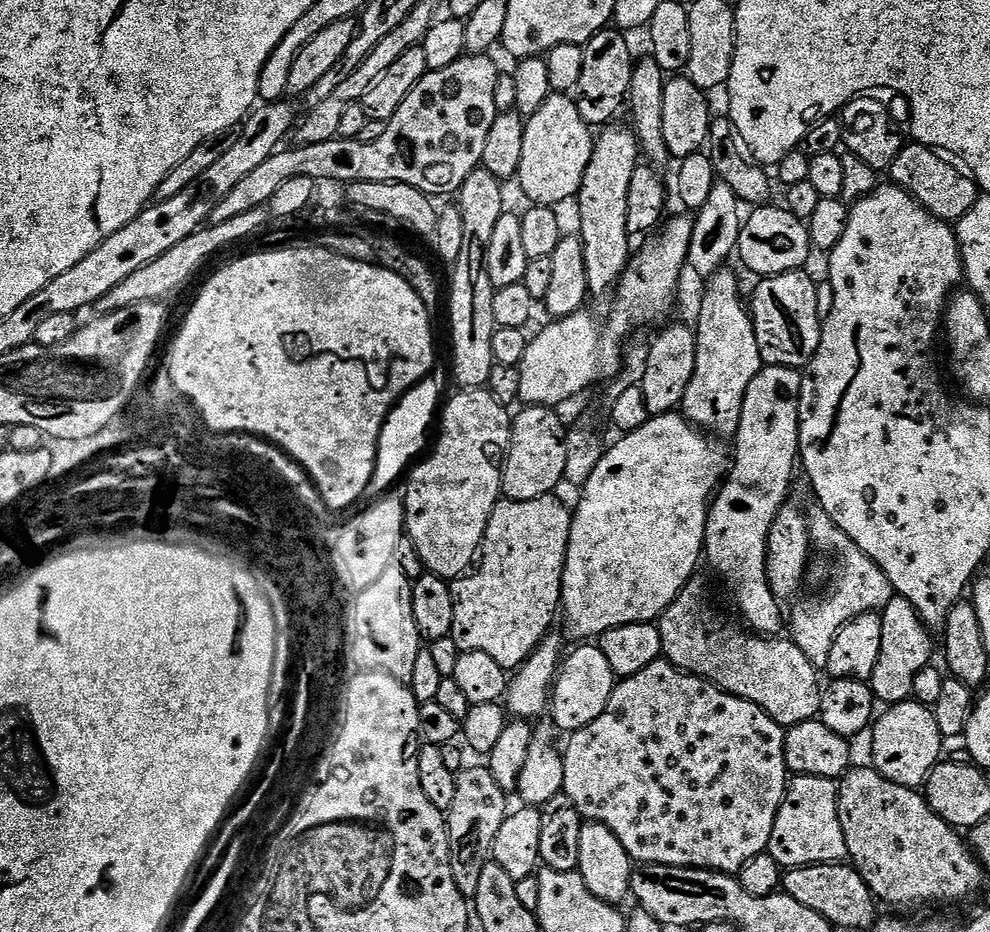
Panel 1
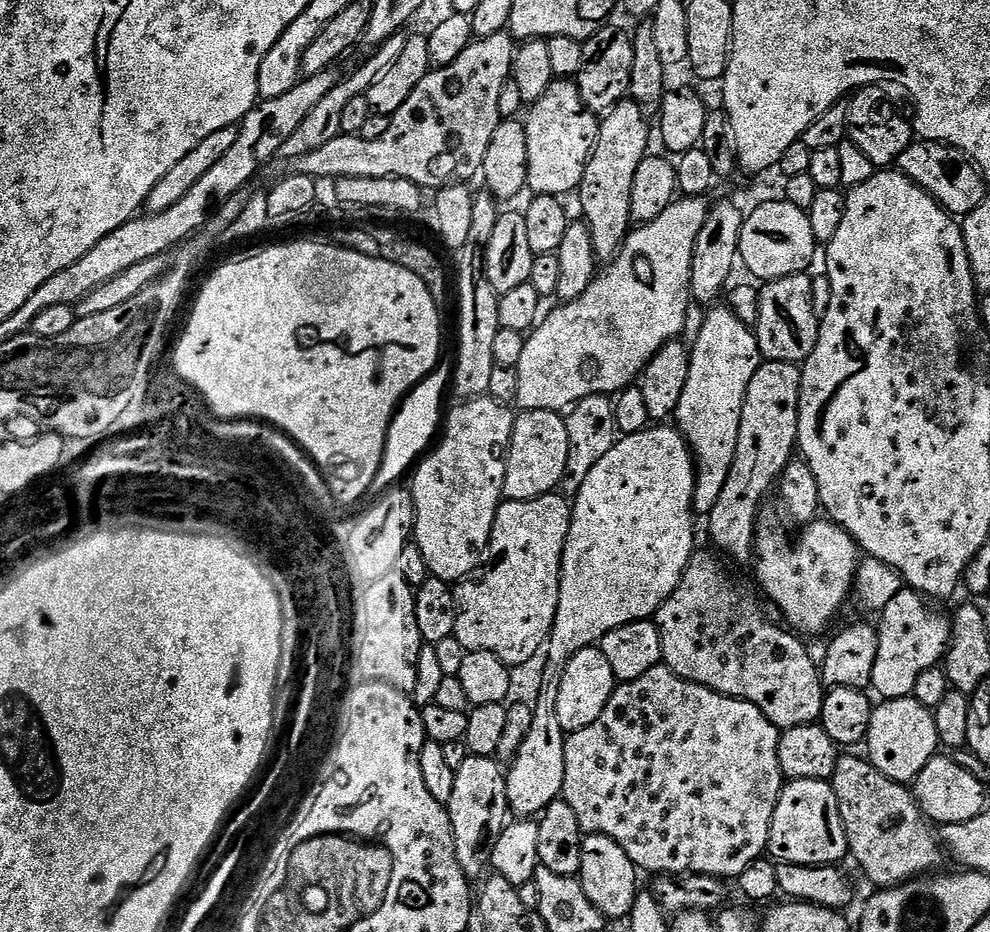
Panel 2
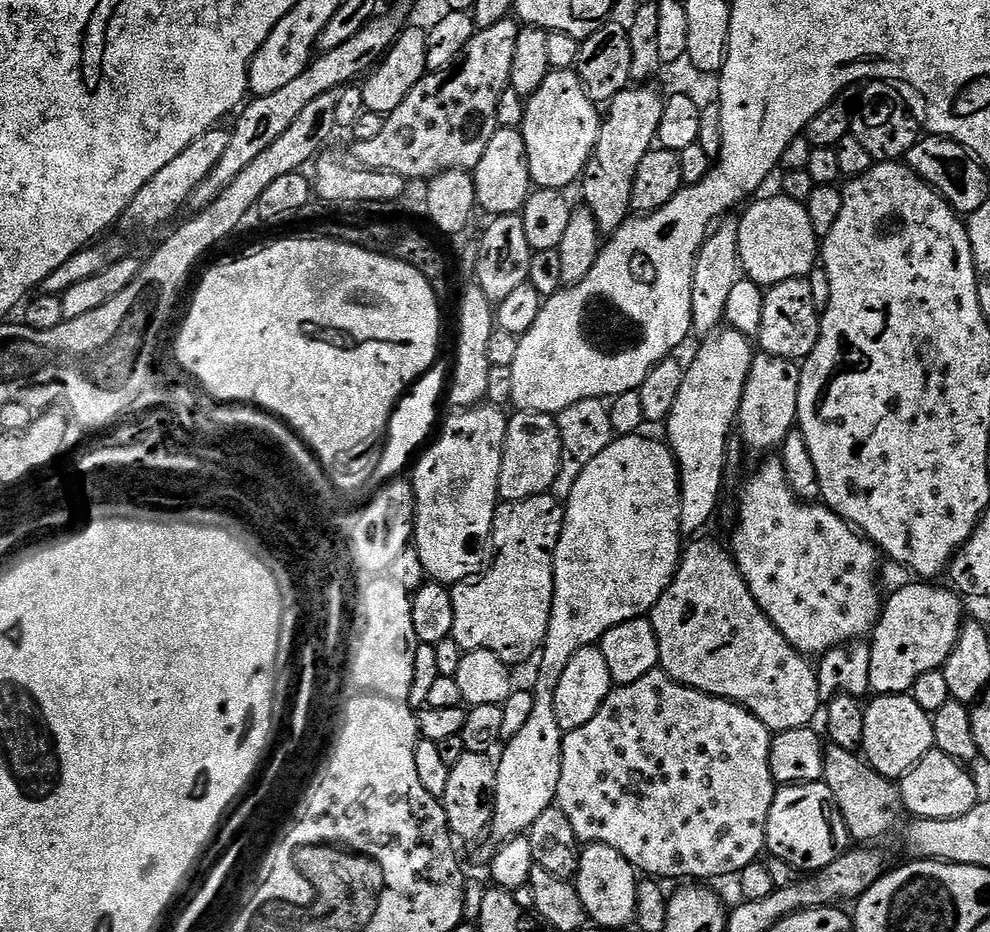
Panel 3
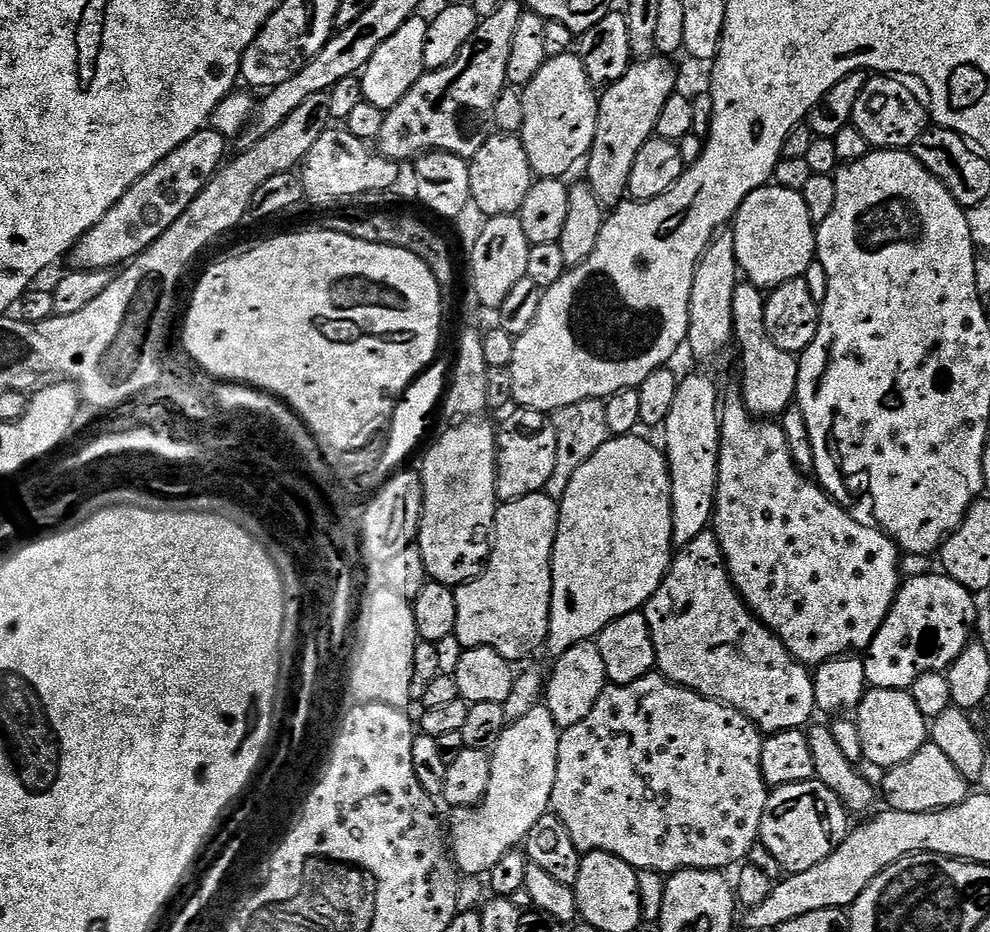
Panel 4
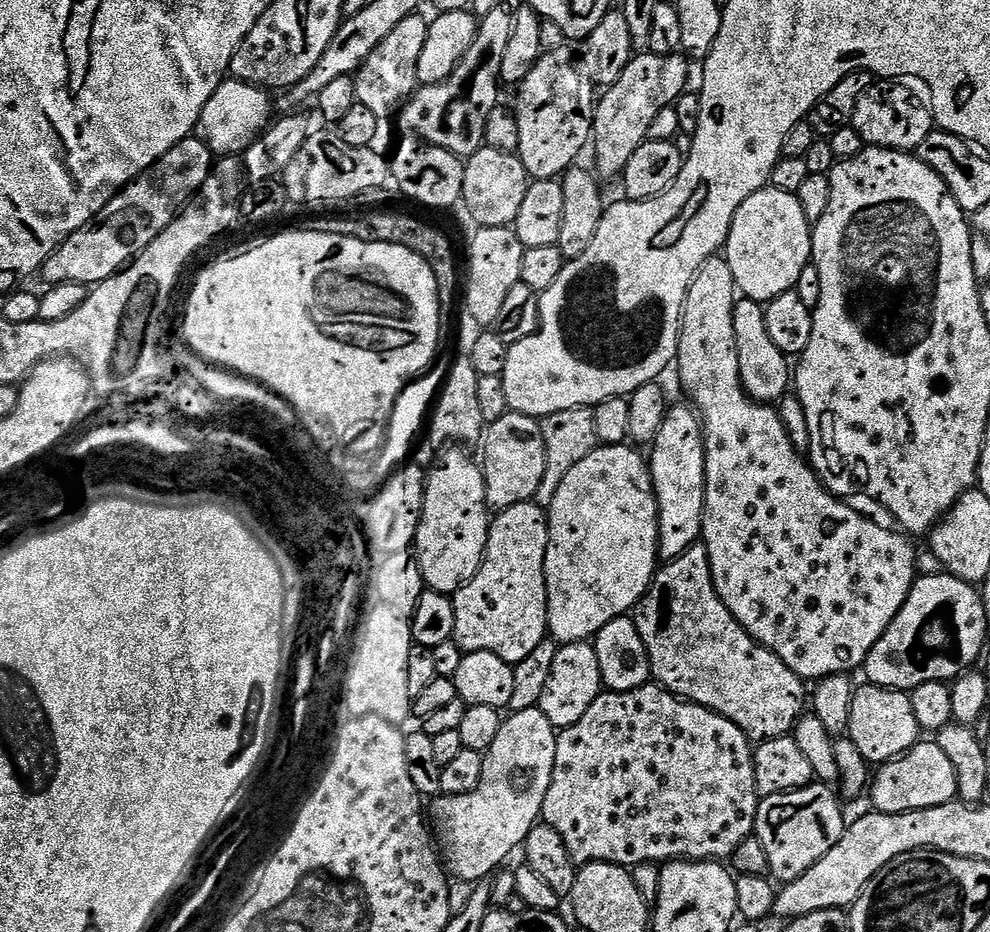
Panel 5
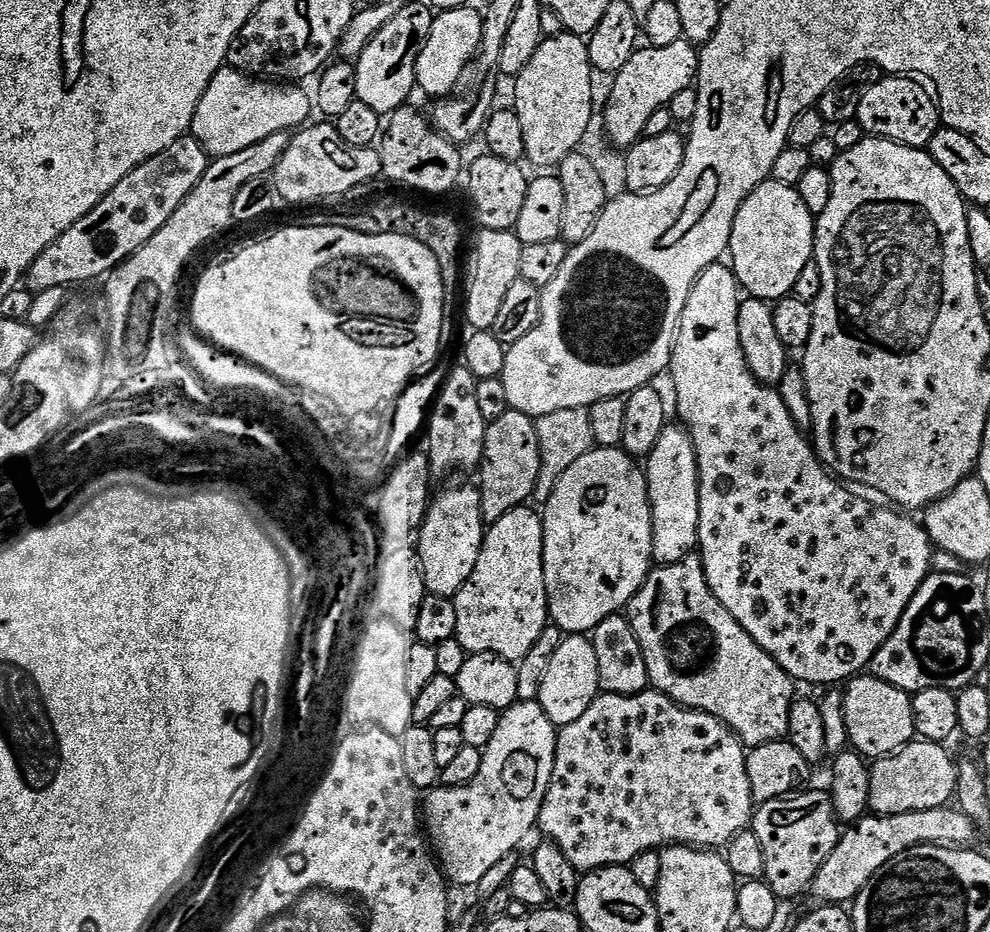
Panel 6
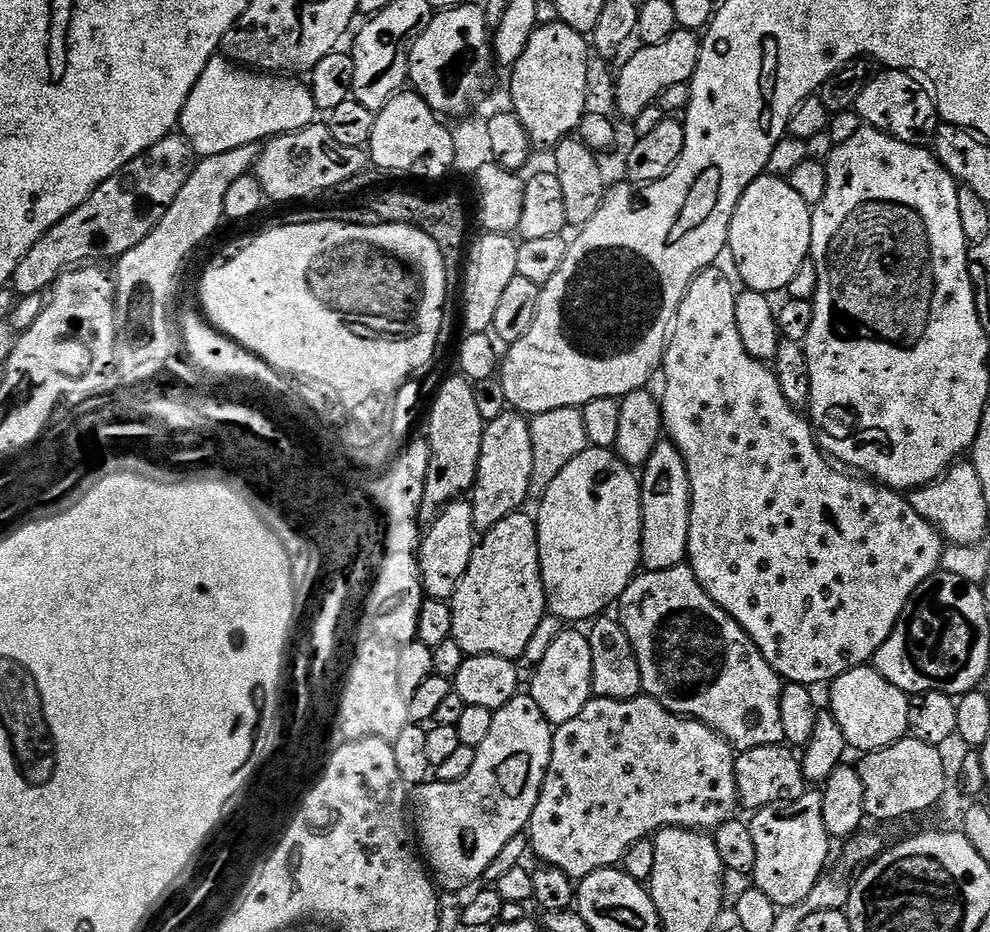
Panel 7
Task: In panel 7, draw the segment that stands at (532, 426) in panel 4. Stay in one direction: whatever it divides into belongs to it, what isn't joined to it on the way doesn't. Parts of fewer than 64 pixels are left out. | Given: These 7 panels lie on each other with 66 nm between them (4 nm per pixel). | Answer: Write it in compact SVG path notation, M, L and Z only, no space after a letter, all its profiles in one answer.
M507 410L494 421L485 423L482 434L482 454L478 458L476 481L472 484L470 503L477 533L489 532L502 518L521 511L529 503L528 491L534 469L529 417Z

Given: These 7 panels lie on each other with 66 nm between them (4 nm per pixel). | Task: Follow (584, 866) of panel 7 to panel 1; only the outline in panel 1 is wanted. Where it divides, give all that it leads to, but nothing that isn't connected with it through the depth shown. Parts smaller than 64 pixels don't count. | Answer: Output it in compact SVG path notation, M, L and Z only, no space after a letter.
M656 660L646 670L638 670L638 674L623 677L617 683L616 689L610 694L610 702L590 726L571 733L567 737L568 745L563 745L564 758L564 790L563 795L574 802L574 806L580 811L585 821L593 824L601 824L618 837L618 842L626 846L626 854L637 865L661 864L671 868L708 868L711 872L739 873L750 858L767 852L770 834L774 830L774 822L778 818L778 810L784 801L784 794L788 791L790 773L786 766L786 754L784 753L785 728L774 718L770 718L754 702L743 700L723 692L717 684L702 679L701 676L692 676L689 672L681 672L673 668L667 660Z

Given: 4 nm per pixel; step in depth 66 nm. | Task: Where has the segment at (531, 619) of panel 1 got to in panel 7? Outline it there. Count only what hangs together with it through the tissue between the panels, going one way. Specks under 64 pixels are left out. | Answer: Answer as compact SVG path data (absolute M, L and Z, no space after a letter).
M521 510L502 518L498 526L479 537L474 554L470 558L470 566L466 566L466 574L462 574L462 582L458 582L458 590L454 590L452 613L454 614L454 630L452 639L462 646L468 656L485 656L494 654L516 662L526 650L534 630L538 630L538 622L548 612L548 603L544 593L544 583L540 573L540 551L538 550L538 530L535 519Z

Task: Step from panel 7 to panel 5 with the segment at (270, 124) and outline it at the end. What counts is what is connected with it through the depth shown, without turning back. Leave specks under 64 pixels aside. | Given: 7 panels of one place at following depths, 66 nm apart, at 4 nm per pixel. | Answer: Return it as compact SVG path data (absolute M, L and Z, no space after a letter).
M225 78L214 92L214 98L210 98L210 102L202 110L198 125L200 139L207 142L217 157L243 154L253 140L269 127L273 119L272 100L268 96L271 95L257 85L235 78Z

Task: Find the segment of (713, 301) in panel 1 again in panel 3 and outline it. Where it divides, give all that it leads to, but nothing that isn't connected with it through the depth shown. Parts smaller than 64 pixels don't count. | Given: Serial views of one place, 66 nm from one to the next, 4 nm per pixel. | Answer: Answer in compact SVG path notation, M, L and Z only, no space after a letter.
M727 326L711 333L701 343L698 356L684 369L682 386L678 386L678 398L674 398L674 410L670 410L666 427L666 443L676 456L680 468L680 530L681 533L700 534L712 520L720 504L720 491L724 488L724 467L728 464L728 439L734 436L734 425L740 414L740 403L750 374L754 344L749 337Z

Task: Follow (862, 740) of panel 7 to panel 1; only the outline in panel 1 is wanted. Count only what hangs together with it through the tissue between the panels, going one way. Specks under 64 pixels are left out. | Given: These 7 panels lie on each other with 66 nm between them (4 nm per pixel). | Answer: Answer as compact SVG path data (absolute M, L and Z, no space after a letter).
M914 698L885 707L883 711L875 717L870 729L871 763L890 782L907 788L923 789L927 785L929 772L941 763L940 751L946 744L945 736L938 730L935 711L929 705L919 704Z

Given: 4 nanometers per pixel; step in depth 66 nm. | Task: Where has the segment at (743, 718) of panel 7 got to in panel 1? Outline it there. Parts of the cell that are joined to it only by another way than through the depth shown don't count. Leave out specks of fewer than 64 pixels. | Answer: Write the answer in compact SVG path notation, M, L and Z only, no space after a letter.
M699 582L687 584L677 600L658 618L663 659L681 672L717 684L723 692L754 702L785 730L817 719L822 683L816 677L818 670L810 658L806 658L790 638L761 636L737 624L731 624L708 605Z

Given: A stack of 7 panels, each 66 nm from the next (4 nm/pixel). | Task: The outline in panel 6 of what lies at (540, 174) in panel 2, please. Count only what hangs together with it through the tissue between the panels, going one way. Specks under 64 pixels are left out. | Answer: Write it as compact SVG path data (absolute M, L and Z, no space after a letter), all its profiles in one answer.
M565 30L556 36L541 40L534 50L534 56L526 62L526 68L514 78L516 84L516 104L518 122L522 122L522 139L526 141L524 154L527 163L537 164L537 169L552 170L565 160L571 152L581 147L584 135L592 124L592 76L594 69L588 53L588 42L585 37L574 36Z

